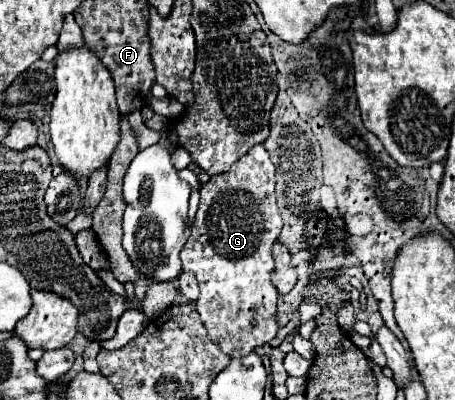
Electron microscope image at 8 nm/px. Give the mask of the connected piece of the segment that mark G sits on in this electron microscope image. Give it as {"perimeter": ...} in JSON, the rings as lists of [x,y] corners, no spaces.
{"perimeter":[[[263,144],[253,146],[243,158],[239,158],[235,166],[231,166],[231,170],[211,176],[211,180],[201,186],[201,202],[191,228],[191,236],[179,256],[183,270],[193,272],[199,282],[199,298],[195,306],[209,338],[231,358],[241,358],[253,352],[257,346],[263,346],[277,334],[275,304],[279,294],[271,284],[271,244],[277,240],[281,226],[283,222],[277,210],[275,194],[275,164],[271,162],[269,152]]]}

